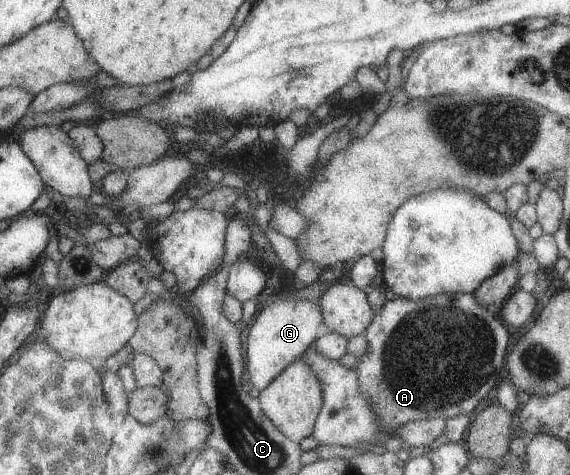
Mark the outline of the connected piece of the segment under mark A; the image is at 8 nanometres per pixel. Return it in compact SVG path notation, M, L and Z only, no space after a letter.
M472 293L386 301L364 331L366 350L355 364L357 390L375 410L381 432L393 432L401 424L427 418L472 416L479 401L494 388L510 334L510 329L480 306Z

